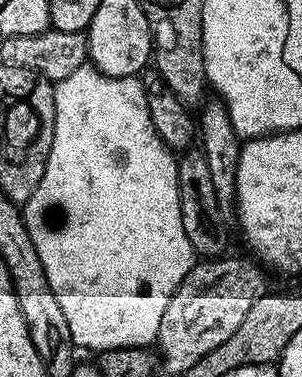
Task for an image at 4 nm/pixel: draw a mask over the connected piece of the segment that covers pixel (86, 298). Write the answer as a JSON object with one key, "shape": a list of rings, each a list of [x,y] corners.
{"shape":[[[84,66],[57,82],[53,97],[55,134],[51,142],[51,154],[47,158],[43,178],[39,178],[39,186],[35,186],[35,194],[31,194],[31,198],[23,206],[25,225],[31,234],[31,242],[35,242],[35,250],[39,250],[39,262],[43,262],[43,270],[47,270],[47,282],[51,282],[51,290],[55,290],[59,306],[63,306],[67,326],[71,326],[71,338],[78,349],[90,348],[90,353],[96,354],[116,348],[144,348],[152,345],[159,334],[159,324],[166,313],[168,302],[195,263],[193,247],[191,242],[187,242],[187,234],[183,230],[183,214],[179,214],[177,160],[170,148],[161,141],[151,122],[145,85],[137,76],[108,77],[95,67]]]}

